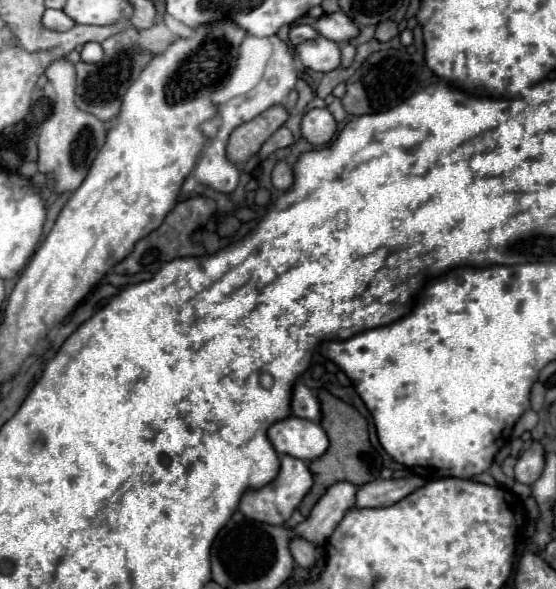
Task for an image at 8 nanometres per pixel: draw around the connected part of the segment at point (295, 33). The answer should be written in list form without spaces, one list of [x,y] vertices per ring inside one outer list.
[[[298,24],[298,26],[292,26],[292,28],[290,28],[288,38],[290,38],[290,42],[296,46],[296,44],[300,44],[300,42],[304,42],[304,40],[314,38],[316,34],[318,34],[318,32],[316,32],[312,26],[308,26],[308,24]]]

